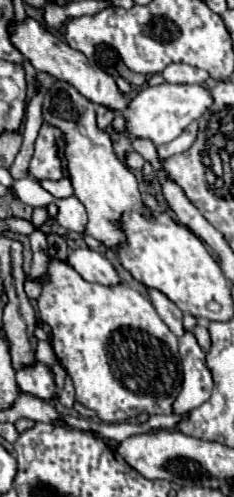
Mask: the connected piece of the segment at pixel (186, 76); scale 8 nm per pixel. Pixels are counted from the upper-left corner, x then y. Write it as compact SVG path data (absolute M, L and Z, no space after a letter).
M172 63L162 71L162 77L168 83L198 83L202 85L208 79L208 73L184 63Z

